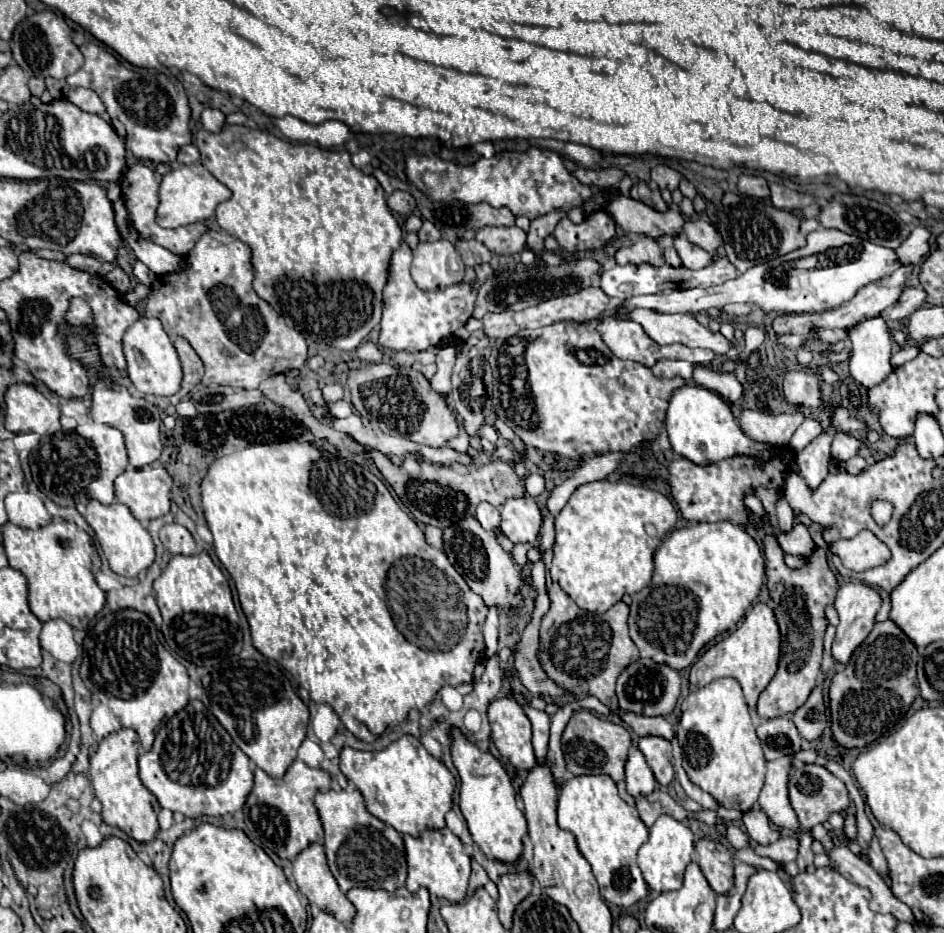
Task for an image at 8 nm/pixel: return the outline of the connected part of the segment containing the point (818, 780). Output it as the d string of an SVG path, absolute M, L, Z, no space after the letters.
M806 764L806 766L800 766L794 770L794 774L790 776L790 802L792 802L792 808L796 810L800 824L802 826L803 833L800 836L810 836L810 830L816 826L816 824L822 824L828 820L830 814L834 812L846 812L850 808L850 796L848 796L848 790L844 786L842 780L838 780L834 774L830 774L826 768L822 766L816 766L816 764Z

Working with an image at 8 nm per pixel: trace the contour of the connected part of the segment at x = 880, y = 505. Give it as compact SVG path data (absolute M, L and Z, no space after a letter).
M872 502L872 516L878 524L886 524L892 516L892 506L888 502Z

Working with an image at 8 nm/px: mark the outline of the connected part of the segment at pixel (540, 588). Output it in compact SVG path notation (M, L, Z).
M542 560L536 562L536 564L532 566L532 580L534 580L534 586L536 586L536 592L538 592L538 594L536 594L536 600L534 600L534 612L532 612L532 618L530 618L528 626L524 628L520 640L518 640L516 646L514 646L514 654L512 654L512 658L514 658L512 670L516 672L516 676L518 676L518 680L522 682L522 686L524 686L532 696L558 698L558 696L564 696L564 694L568 694L568 692L566 692L564 688L556 686L556 682L552 682L552 680L548 678L548 674L544 674L544 668L540 666L540 658L538 658L538 646L540 646L540 640L538 640L538 628L540 628L542 616L548 612L548 606L550 606L548 594L546 594L546 586L544 586L544 562L542 562Z

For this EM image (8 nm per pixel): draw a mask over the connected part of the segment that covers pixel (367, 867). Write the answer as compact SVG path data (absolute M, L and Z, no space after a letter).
M356 788L318 794L316 808L320 812L320 820L326 832L324 850L328 856L328 866L342 892L348 892L352 888L394 892L404 886L408 876L408 862L404 858L402 834L374 818L366 810L364 798Z

